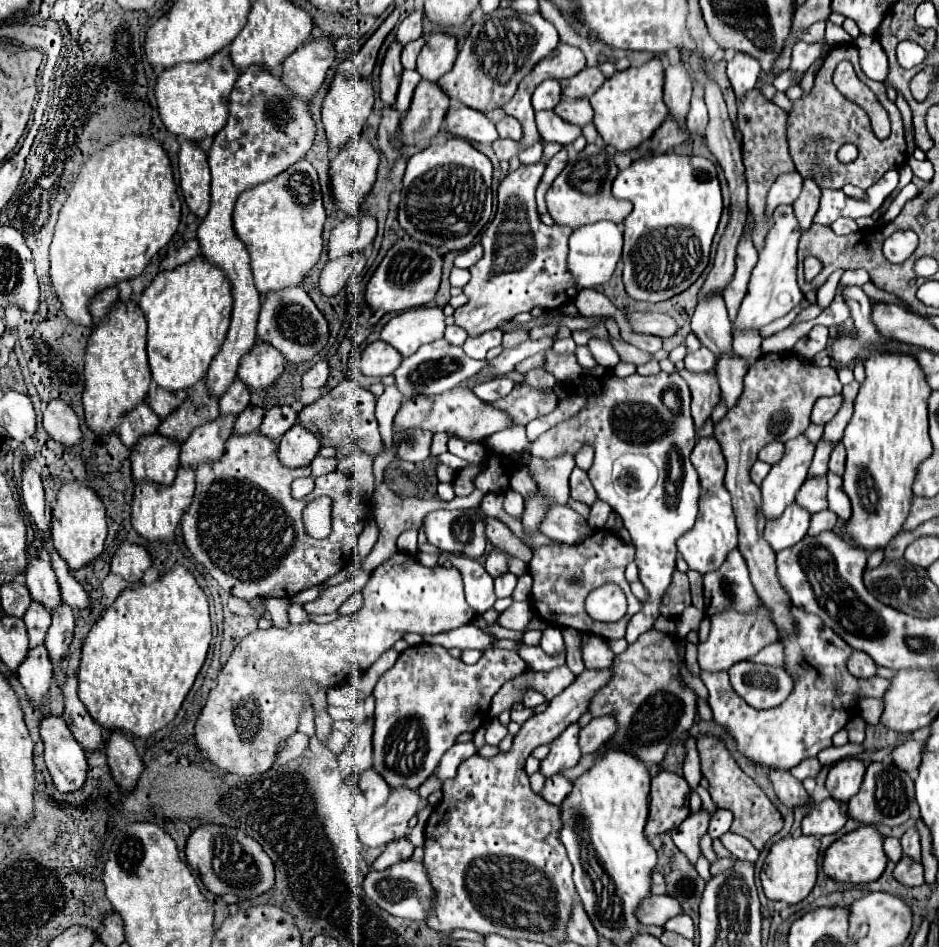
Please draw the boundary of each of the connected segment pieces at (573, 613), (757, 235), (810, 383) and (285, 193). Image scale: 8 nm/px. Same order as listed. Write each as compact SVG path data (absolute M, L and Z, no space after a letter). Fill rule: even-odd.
M607 529L597 530L591 537L580 544L574 545L547 545L533 551L533 559L529 563L529 575L533 577L533 599L537 601L535 611L539 617L543 617L547 623L555 623L557 627L573 627L581 633L593 633L603 639L621 639L625 637L625 629L629 619L643 607L635 595L629 589L629 583L625 579L625 567L633 561L635 549L633 545L625 543L621 537L617 537ZM569 575L577 575L579 583L571 585L567 581ZM615 583L623 589L627 595L627 613L623 619L615 623L601 623L587 615L585 611L585 597L605 585Z
M757 89L747 91L739 101L737 101L739 113L737 113L737 127L743 135L743 163L745 163L745 177L747 177L747 187L749 187L749 211L755 215L755 231L751 233L753 243L757 249L763 247L763 237L767 235L767 227L771 225L771 219L765 217L765 197L773 181L785 173L791 171L793 159L789 155L787 147L787 113L767 101Z
M793 351L783 353L767 353L761 355L745 375L745 387L735 407L727 411L727 415L715 423L715 439L723 447L723 455L727 461L725 487L733 497L733 509L737 517L739 529L739 551L747 561L749 575L759 599L771 607L773 621L781 633L791 633L793 617L789 613L789 595L783 591L777 575L775 575L775 551L763 539L765 517L763 517L763 499L761 489L749 479L751 463L757 461L757 453L773 441L785 443L787 439L803 433L809 427L811 407L817 397L837 395L841 391L841 381L837 379L835 367L817 367L811 363L801 363Z
M307 159L293 163L271 181L259 183L239 195L233 211L233 225L251 255L251 269L259 293L265 295L267 291L279 291L303 281L305 273L319 261L323 223L325 209L319 179L315 167Z

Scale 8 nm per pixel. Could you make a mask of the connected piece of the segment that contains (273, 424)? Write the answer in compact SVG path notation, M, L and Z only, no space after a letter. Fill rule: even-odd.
M275 405L265 413L259 431L269 439L279 441L279 437L285 431L289 431L295 425L295 421L297 421L297 411L293 411L289 405Z

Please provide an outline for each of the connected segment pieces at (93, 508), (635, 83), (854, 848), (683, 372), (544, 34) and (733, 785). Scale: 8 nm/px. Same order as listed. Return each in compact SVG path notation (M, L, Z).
M65 483L57 491L55 507L51 513L51 535L57 551L63 555L63 559L69 563L71 571L77 571L79 567L93 561L105 545L107 537L107 519L105 519L105 505L95 495L91 487L85 483Z
M655 57L641 67L629 67L615 73L589 101L595 111L593 125L607 145L613 145L617 151L631 151L639 147L655 133L655 129L665 121L669 113L663 103L661 61Z
M859 827L851 833L845 833L841 839L833 841L831 847L823 855L823 871L829 879L841 883L871 883L881 877L885 871L885 851L883 851L883 837L875 827Z
M668 359L659 362L661 370L667 373L679 373L689 389L691 389L691 413L695 419L695 427L701 429L701 425L705 423L707 417L711 417L713 407L719 401L719 383L717 383L717 373L715 369L707 371L707 373L693 373L687 369L676 369L675 365Z
M497 9L481 23L473 25L453 69L439 79L439 87L449 99L457 99L471 109L483 113L499 109L515 95L521 79L529 75L531 69L557 47L557 43L557 29L539 13L517 15L511 9Z
M699 735L697 747L699 747L699 755L701 755L701 773L709 781L709 795L711 795L713 803L717 807L725 807L725 809L733 811L735 819L733 819L731 831L747 837L753 843L753 847L757 851L761 851L765 847L765 843L775 833L781 831L781 827L783 827L781 813L769 801L769 797L763 793L763 789L749 775L745 775L741 771L741 767L737 765L737 761L733 759L733 755L729 753L727 745L721 739L717 739L713 735Z

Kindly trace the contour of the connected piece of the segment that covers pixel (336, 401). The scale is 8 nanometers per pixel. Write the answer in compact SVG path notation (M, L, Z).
M345 379L327 395L317 399L309 407L303 407L303 411L299 413L299 423L315 431L321 437L323 447L343 447L347 443L355 443L359 449L377 457L383 451L383 441L377 429L375 401L377 399L371 391L359 387L355 381Z

